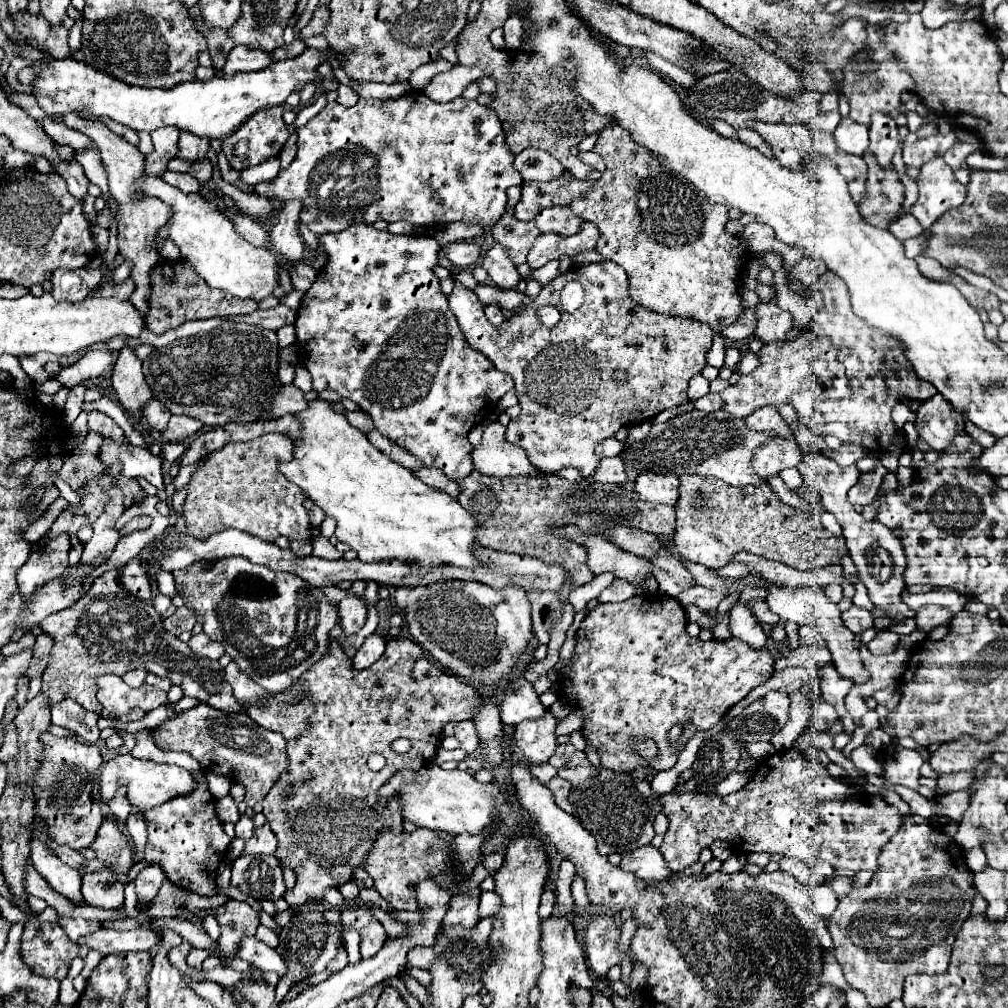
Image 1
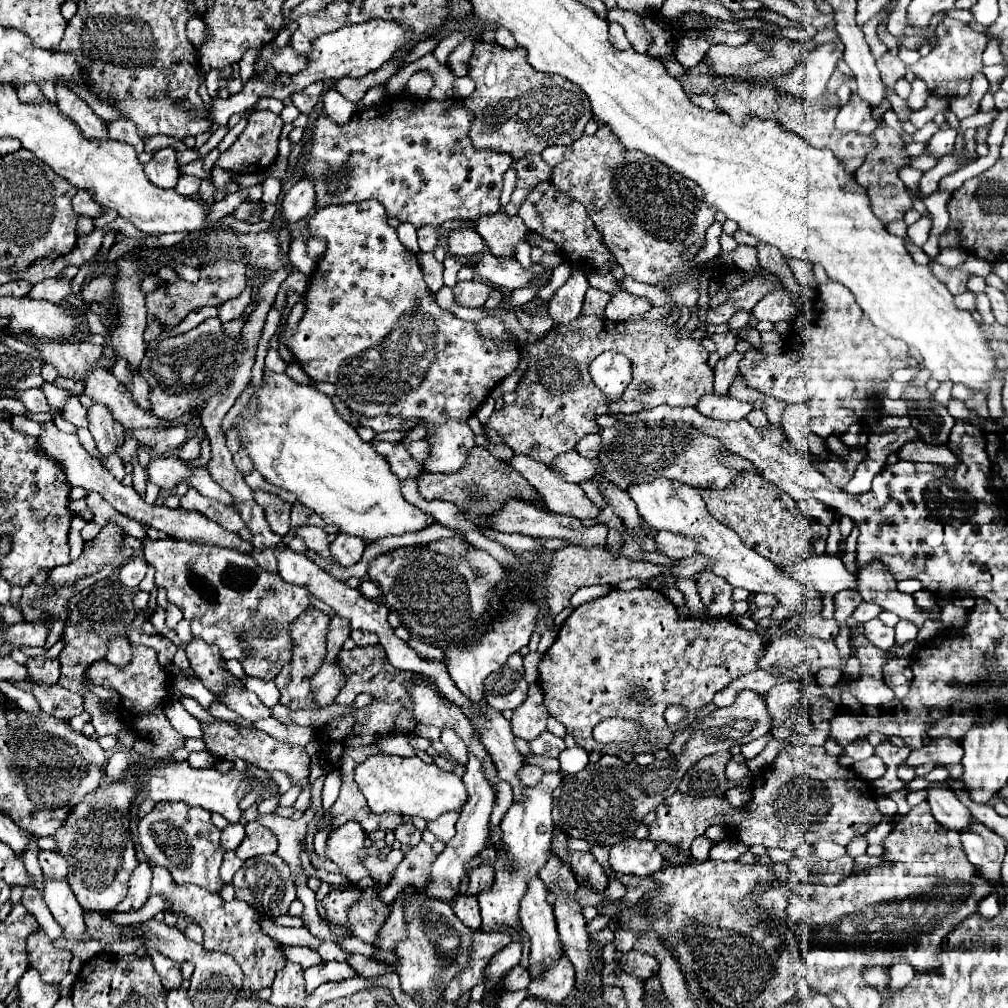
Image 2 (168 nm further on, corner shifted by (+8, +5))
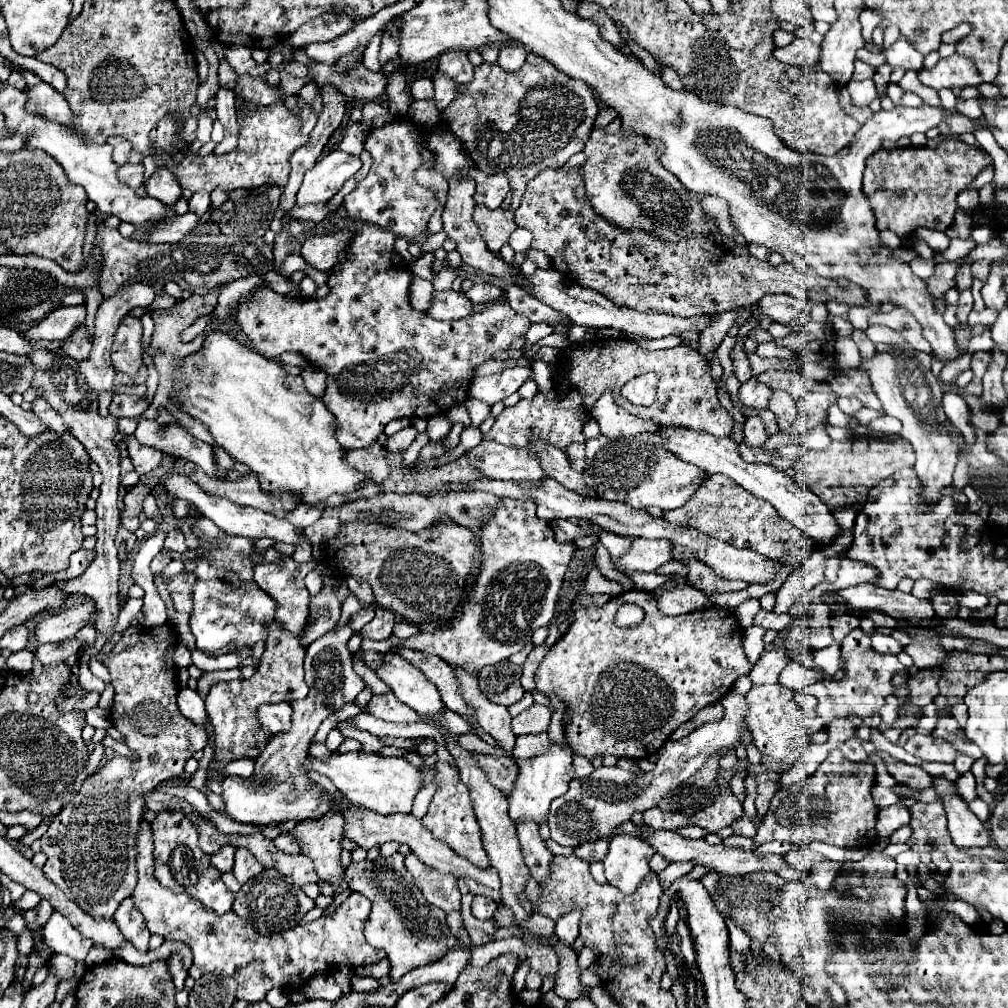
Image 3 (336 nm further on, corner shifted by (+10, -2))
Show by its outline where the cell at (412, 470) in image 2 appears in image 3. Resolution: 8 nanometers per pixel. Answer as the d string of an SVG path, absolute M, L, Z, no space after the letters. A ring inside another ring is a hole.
M375 441L373 445L363 447L363 449L349 449L345 459L357 471L369 473L375 483L383 483L385 479L389 479L389 473L391 473L391 467L387 463L387 455L389 455L389 451Z

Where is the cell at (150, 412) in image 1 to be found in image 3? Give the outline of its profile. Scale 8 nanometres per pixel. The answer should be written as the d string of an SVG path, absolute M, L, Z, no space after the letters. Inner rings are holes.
M123 317L115 341L111 347L111 361L115 371L137 377L137 371L143 365L143 341L141 341L141 321L135 317Z

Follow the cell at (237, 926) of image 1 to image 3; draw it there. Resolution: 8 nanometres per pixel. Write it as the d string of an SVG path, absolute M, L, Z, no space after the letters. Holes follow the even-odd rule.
M141 821L137 833L137 871L139 881L133 891L137 909L143 913L147 929L161 935L163 939L175 939L185 943L193 951L193 963L203 973L223 973L235 977L239 983L237 999L249 1003L265 999L265 993L273 987L303 987L315 973L331 971L335 965L369 965L385 957L383 949L375 949L365 939L365 921L371 913L371 903L361 893L351 893L333 915L319 917L307 925L297 925L293 929L261 935L247 923L243 917L227 911L219 917L211 909L205 909L197 899L187 897L185 893L173 893L163 887L153 875L153 847L151 847L151 827L147 821Z

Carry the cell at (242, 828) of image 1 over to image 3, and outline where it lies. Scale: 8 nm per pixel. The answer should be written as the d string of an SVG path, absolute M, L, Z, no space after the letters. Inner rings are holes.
M223 845L217 855L215 853L211 855L211 863L219 871L231 871L233 869L233 855L235 855L235 847L233 845Z

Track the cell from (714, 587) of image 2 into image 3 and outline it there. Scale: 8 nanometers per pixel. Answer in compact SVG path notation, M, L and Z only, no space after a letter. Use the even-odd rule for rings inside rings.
M691 559L685 565L689 568L689 575L687 575L689 583L695 589L699 589L699 591L703 591L707 595L729 593L729 591L735 591L735 589L745 589L749 585L745 581L727 581L727 579L721 579L719 575L715 575L715 571L707 569L705 565L697 563L697 560L694 559Z

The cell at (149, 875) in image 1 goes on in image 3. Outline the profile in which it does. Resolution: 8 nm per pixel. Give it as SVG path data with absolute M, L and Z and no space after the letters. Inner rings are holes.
M133 897L123 899L123 903L119 905L113 919L119 925L121 933L127 937L127 941L131 941L139 951L149 949L149 935L151 933L149 933L149 929L145 929L145 919L141 917L141 911L135 907Z

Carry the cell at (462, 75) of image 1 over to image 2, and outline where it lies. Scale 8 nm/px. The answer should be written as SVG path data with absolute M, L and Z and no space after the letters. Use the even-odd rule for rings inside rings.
M427 70L415 72L407 82L407 92L411 92L413 96L419 96L419 98L427 96L431 88L433 88L433 78L431 78L431 74Z

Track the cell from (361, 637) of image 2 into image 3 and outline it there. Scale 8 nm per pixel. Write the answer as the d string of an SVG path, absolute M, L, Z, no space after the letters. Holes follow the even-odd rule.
M377 607L375 609L375 617L373 621L369 621L361 631L359 635L363 639L373 639L373 641L381 641L381 639L387 639L391 635L391 629L393 629L393 623L395 623L395 615Z

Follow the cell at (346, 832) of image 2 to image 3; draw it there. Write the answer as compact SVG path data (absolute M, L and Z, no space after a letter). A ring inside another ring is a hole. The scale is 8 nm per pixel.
M325 813L321 819L305 819L293 829L293 837L301 843L301 853L315 861L317 875L321 881L331 885L343 885L341 867L341 841L343 841L345 819L341 813Z

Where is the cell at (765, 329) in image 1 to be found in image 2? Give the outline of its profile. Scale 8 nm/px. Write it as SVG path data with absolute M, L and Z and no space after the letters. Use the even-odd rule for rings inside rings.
M773 290L771 294L765 294L757 306L753 308L753 316L757 320L769 320L769 322L789 322L795 316L797 308L793 304L793 298L787 290Z

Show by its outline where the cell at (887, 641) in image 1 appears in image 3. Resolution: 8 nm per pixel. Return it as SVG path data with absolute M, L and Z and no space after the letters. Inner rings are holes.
M875 631L871 635L871 643L873 643L873 649L877 649L879 653L893 653L893 655L897 655L903 649L903 645L899 641L895 641L891 635L885 635L881 631Z

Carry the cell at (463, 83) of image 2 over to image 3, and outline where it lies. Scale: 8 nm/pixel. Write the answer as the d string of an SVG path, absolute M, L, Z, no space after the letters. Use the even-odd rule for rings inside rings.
M437 71L433 75L433 85L435 85L435 97L433 97L435 105L439 111L443 111L457 97L457 83L443 71Z

